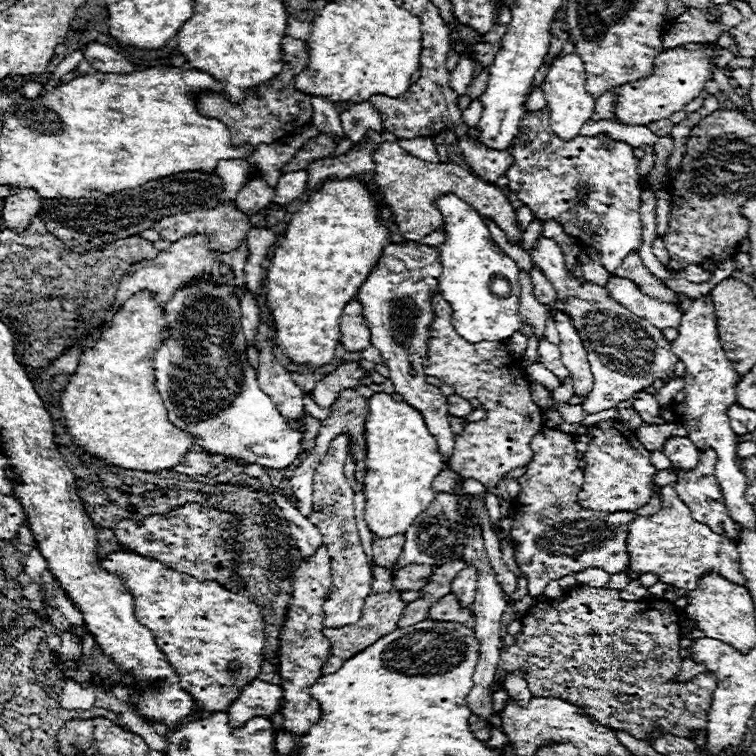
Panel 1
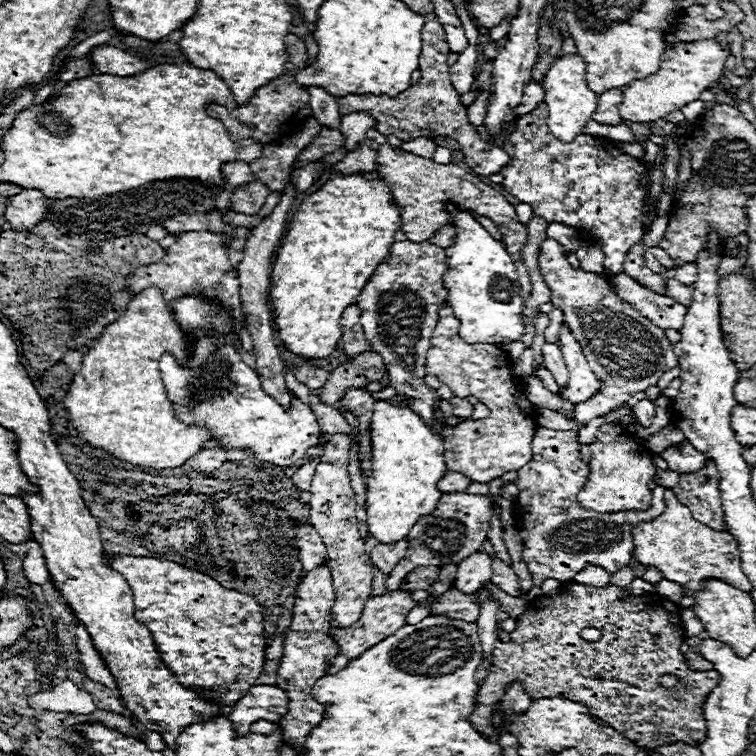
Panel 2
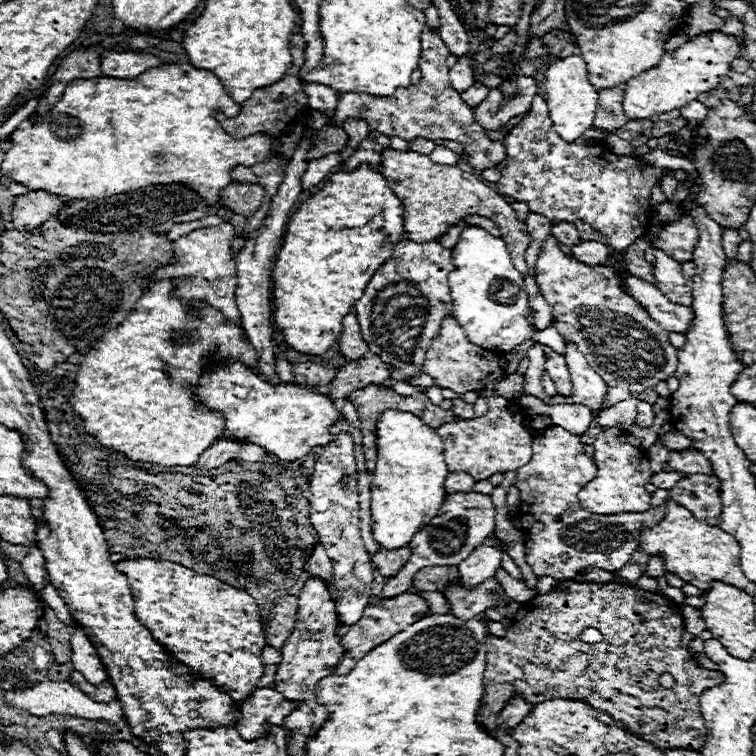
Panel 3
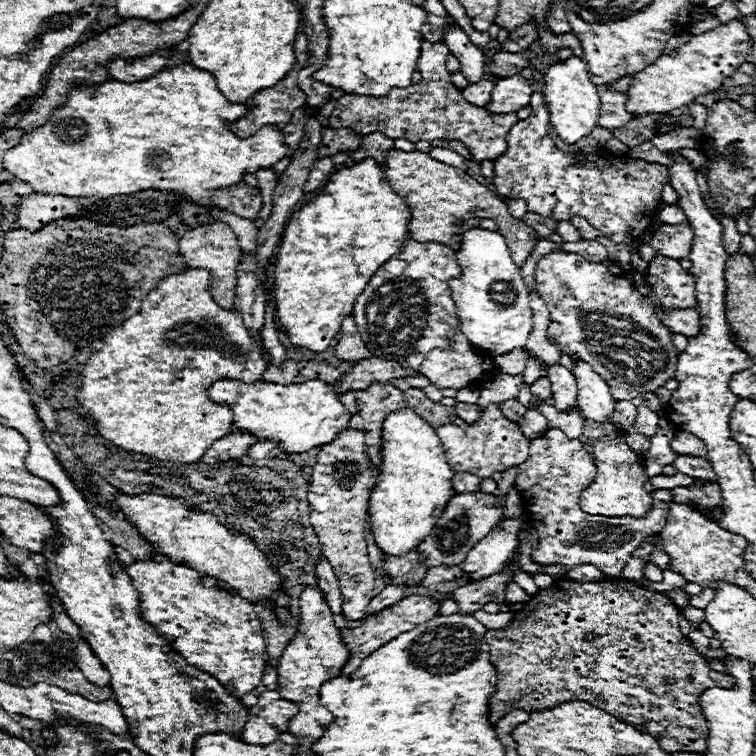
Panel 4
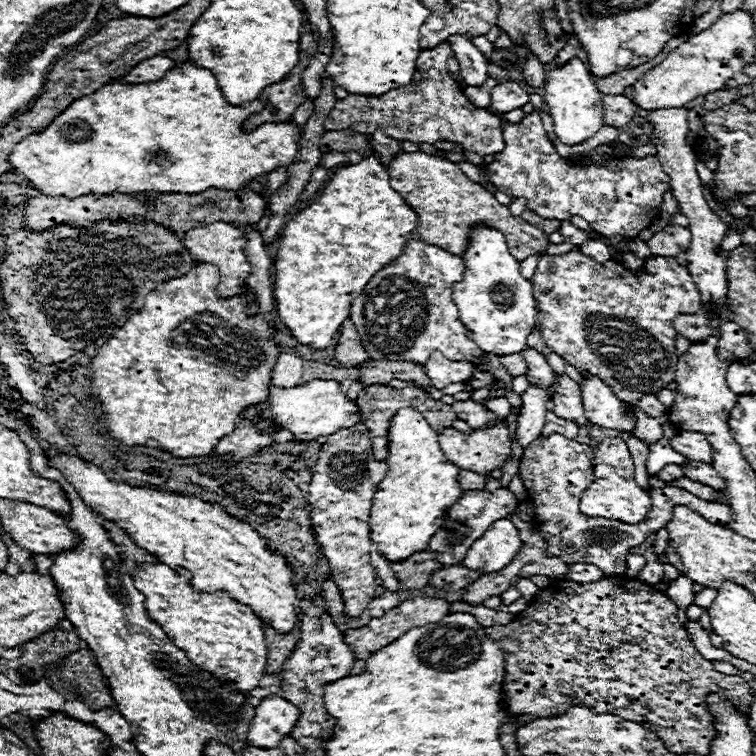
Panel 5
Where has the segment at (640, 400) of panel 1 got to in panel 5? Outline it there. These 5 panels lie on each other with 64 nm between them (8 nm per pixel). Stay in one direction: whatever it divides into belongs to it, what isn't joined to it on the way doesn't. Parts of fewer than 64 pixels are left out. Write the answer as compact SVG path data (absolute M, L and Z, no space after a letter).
M636 406L636 426L634 426L632 432L634 432L642 442L646 442L648 446L662 438L662 426L658 424L658 420L652 418L652 416L648 416L648 414L646 414L642 408L638 408L638 406Z

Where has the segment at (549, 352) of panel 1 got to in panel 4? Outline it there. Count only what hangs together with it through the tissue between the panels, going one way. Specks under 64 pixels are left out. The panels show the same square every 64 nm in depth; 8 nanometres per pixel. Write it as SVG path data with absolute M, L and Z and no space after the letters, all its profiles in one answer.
M550 364L548 376L552 382L552 398L556 408L574 408L576 406L576 378L562 364Z

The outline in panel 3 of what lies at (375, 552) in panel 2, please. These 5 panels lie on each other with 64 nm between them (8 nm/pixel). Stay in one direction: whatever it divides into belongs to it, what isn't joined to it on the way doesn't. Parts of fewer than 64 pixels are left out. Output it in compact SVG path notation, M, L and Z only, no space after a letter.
M378 548L378 552L372 556L372 564L378 568L378 572L382 576L394 576L394 572L398 572L398 568L402 564L406 564L410 556L410 548L398 548L398 550L386 550L386 548Z

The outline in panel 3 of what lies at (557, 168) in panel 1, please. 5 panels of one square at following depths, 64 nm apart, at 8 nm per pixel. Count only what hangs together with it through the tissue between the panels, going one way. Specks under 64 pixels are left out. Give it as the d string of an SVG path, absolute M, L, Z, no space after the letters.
M536 96L532 102L532 110L522 118L522 122L506 136L506 160L498 164L502 178L498 182L498 192L512 196L518 202L526 202L530 206L530 212L546 216L550 222L576 222L584 220L594 230L598 230L602 236L606 236L606 248L610 254L610 260L606 260L606 266L612 266L616 270L622 268L622 260L618 256L624 256L626 248L634 244L644 232L648 230L648 212L652 210L650 190L656 184L658 178L662 178L664 170L648 166L646 162L632 158L632 156L618 156L608 152L606 144L592 144L584 138L574 140L574 144L566 144L562 138L556 136L556 132L548 126L548 106L542 100L542 96Z

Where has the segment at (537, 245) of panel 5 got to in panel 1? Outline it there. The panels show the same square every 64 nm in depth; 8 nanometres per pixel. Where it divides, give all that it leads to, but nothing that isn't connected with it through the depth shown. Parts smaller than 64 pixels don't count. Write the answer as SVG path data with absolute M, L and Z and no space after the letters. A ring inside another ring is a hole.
M384 142L372 152L374 162L374 182L378 184L380 192L386 198L388 208L394 214L394 220L398 224L398 230L404 232L402 236L406 240L418 242L420 238L428 236L430 232L438 230L442 226L442 214L434 206L434 200L444 194L456 194L460 200L468 202L478 210L480 216L492 218L508 236L510 242L520 242L522 234L516 224L516 212L510 206L508 198L492 184L482 182L478 176L470 174L468 170L456 166L456 164L430 164L424 160L418 160L410 156L404 148L400 148L396 142ZM520 272L520 288L522 288L522 294L520 294L520 316L522 320L526 320L530 326L534 326L536 334L540 338L544 338L544 328L546 328L546 322L548 322L548 314L546 314L546 308L544 304L540 304L534 294L532 294L532 282L530 282L530 276L526 272Z

